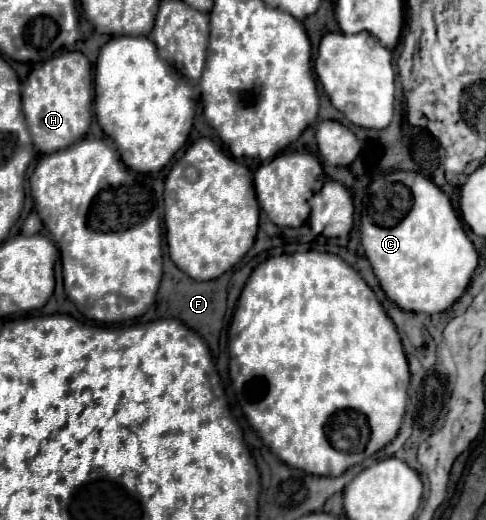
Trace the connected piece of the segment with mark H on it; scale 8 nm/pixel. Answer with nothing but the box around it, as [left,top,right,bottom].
[22,51,92,154]

